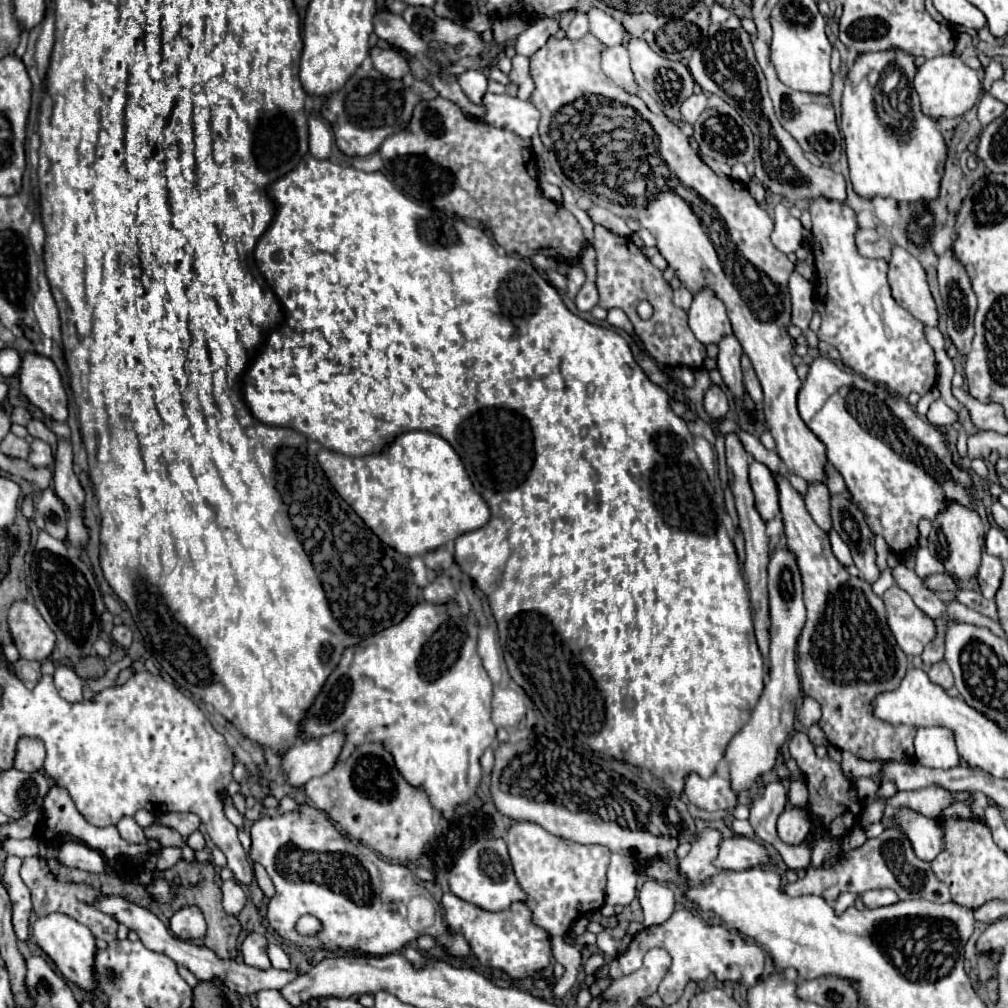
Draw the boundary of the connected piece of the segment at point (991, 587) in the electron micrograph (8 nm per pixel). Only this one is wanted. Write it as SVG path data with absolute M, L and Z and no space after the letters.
M983 552L981 566L979 566L979 572L977 572L977 582L979 582L981 594L985 598L995 598L995 590L999 588L1001 576L1003 576L1001 560L991 556L991 554L987 554L987 552Z

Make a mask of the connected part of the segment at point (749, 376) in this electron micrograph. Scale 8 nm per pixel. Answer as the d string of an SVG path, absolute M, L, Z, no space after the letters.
M745 354L741 356L741 368L743 368L743 384L745 384L747 392L749 392L749 396L751 396L755 402L761 402L761 400L763 400L761 384L759 384L759 380L757 380L757 376L755 376L755 370L753 370L753 366L751 366L751 360L749 360Z

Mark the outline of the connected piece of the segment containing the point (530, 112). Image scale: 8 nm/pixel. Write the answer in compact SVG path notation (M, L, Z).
M483 94L481 106L485 108L483 122L495 128L507 128L521 138L531 138L537 134L539 110L531 106L529 100L519 100L509 94Z

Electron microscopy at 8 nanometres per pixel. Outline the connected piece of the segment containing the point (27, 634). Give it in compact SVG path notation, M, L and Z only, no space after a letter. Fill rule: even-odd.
M15 602L9 610L9 630L13 644L25 660L45 660L55 646L55 634L43 616L29 602Z

